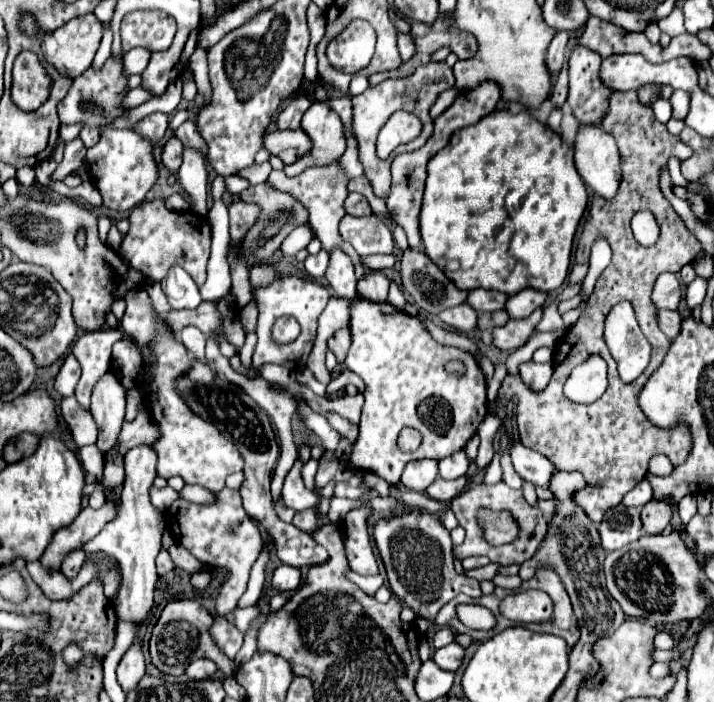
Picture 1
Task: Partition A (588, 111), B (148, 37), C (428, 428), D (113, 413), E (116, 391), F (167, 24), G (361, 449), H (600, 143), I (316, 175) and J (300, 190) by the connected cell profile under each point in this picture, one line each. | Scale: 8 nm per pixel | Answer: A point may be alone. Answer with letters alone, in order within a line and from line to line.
A
B F
C G
D E
H
I J

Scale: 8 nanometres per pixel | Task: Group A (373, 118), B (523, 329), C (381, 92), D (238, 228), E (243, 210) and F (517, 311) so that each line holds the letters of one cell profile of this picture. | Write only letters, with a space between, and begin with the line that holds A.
A C
B
D E
F

